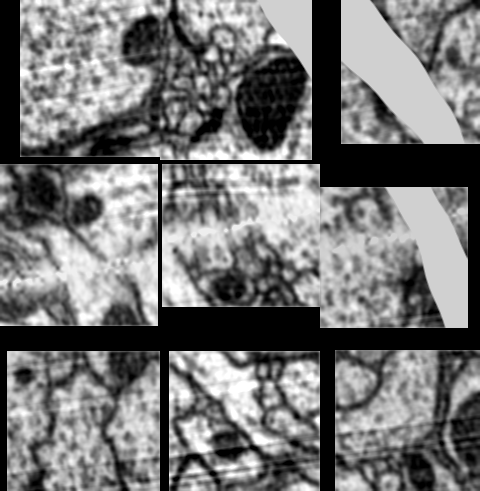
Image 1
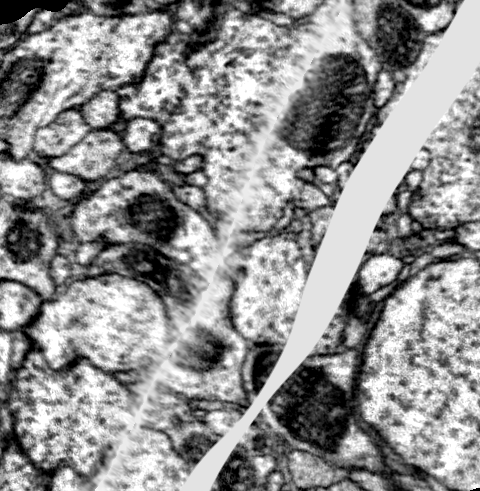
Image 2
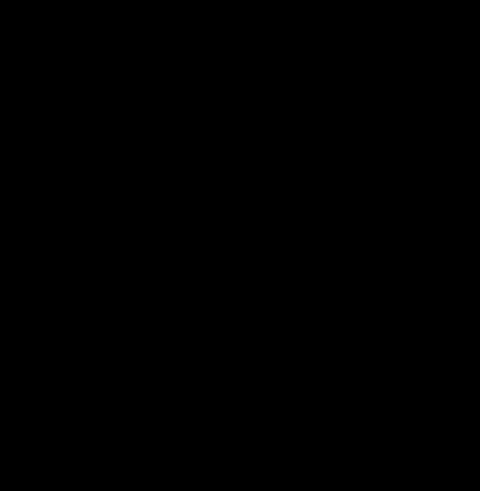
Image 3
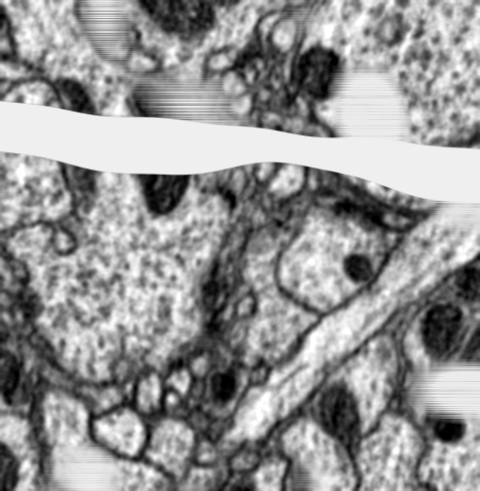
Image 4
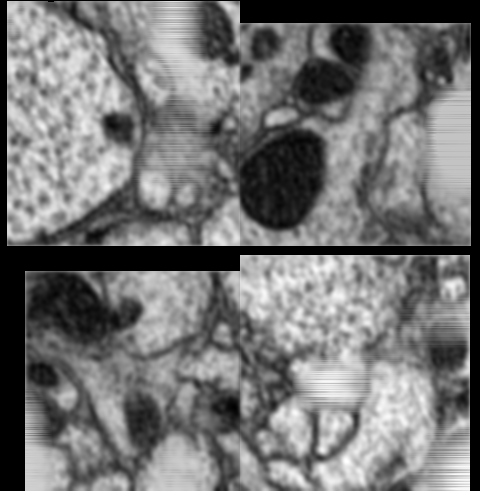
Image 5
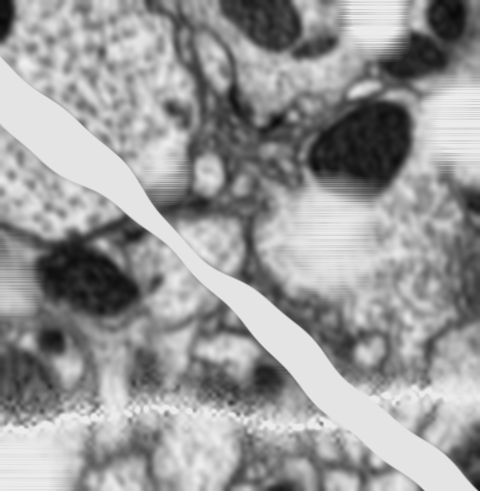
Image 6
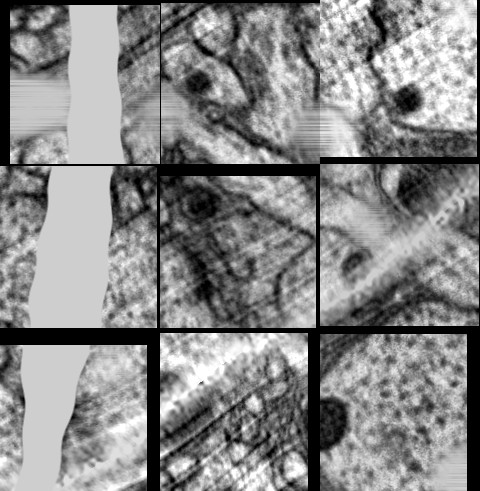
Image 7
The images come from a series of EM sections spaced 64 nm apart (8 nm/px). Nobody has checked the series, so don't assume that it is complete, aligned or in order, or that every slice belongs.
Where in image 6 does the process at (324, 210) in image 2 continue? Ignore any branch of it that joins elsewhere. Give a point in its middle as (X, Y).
(243, 186)

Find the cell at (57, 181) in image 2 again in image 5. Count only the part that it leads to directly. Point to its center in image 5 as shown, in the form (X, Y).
(265, 442)

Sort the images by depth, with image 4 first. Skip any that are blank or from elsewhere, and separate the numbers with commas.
4, 7, 1, 5, 6, 2

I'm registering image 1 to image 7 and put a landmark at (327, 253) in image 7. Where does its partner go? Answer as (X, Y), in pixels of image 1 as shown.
(115, 228)

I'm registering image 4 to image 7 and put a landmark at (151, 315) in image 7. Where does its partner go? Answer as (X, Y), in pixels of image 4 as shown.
(148, 265)

